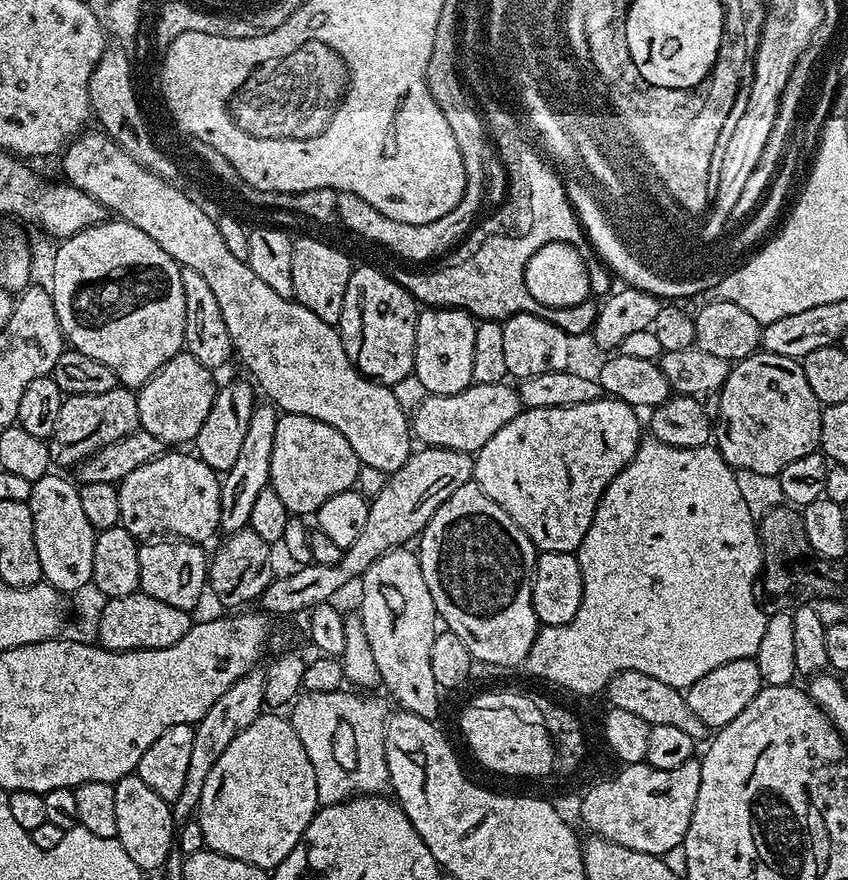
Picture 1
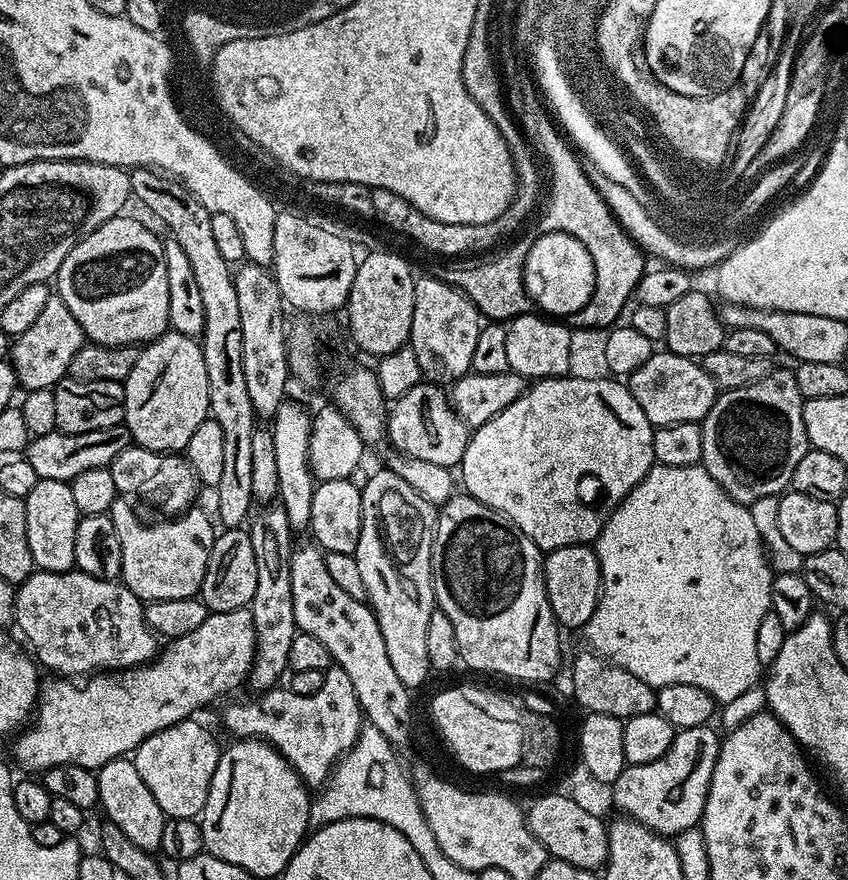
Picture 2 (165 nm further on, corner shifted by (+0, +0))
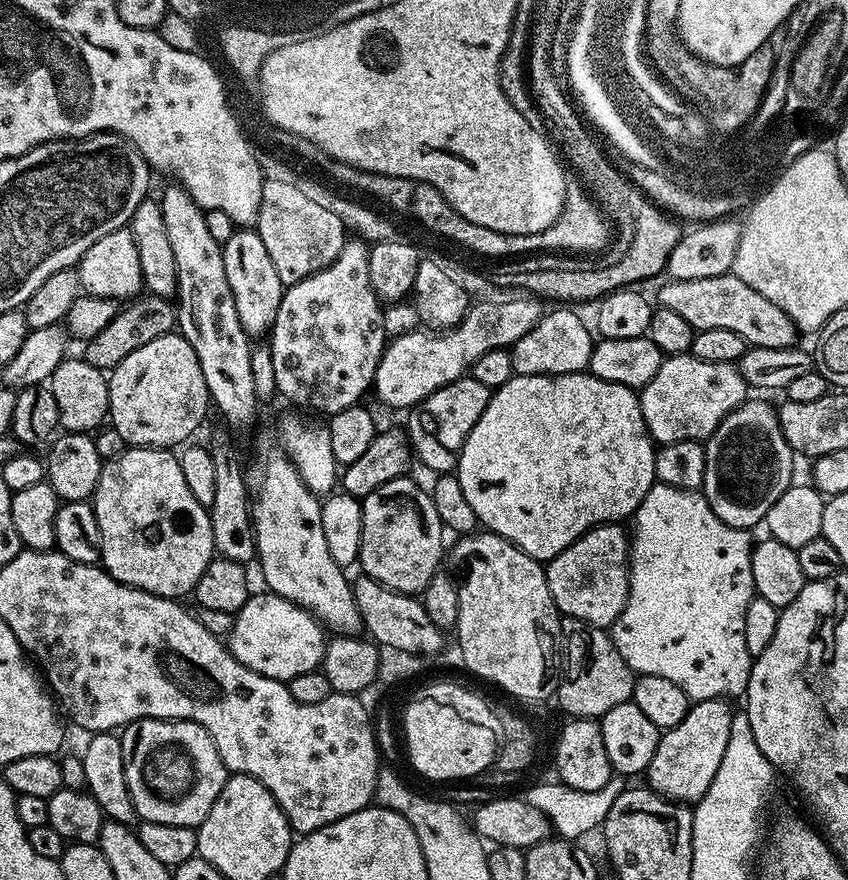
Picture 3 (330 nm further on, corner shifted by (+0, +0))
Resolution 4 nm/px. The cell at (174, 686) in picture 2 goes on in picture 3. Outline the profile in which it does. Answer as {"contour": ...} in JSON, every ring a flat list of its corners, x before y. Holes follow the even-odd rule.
{"contour":[[267,590,249,595,248,600,234,613,232,628,226,643,232,657,242,666,262,674,266,680,287,682,298,674,317,671,324,663,325,629,315,616,294,602]]}

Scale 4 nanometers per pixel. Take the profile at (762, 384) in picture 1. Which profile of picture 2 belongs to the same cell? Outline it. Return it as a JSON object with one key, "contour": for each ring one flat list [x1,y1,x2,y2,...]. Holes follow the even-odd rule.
{"contour":[[779,368,768,372,766,378,754,382,754,386,721,391,700,424,704,469,739,504,750,505,767,496,779,497,791,485,794,469,798,467,798,462,802,462,810,447,806,422,802,418,805,398,798,390,796,373]]}

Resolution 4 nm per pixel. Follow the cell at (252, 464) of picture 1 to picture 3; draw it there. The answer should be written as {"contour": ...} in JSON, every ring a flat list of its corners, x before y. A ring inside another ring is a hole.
{"contour":[[238,230,222,247,226,282,230,282,230,294,234,294,234,306,238,306,238,318,242,326,252,338,263,337,260,336,263,332,264,335,271,333,286,286,282,278,278,278,278,270,274,270,274,262,262,238,255,230]]}

